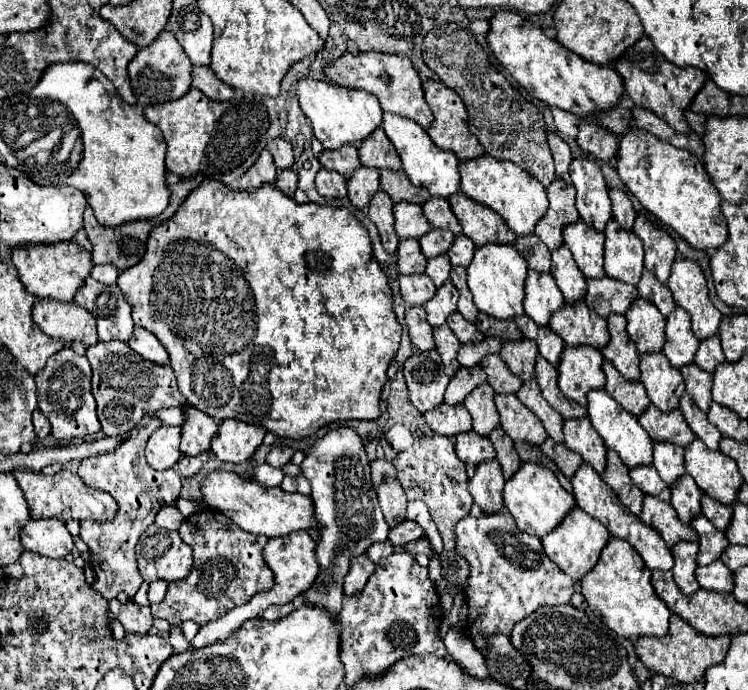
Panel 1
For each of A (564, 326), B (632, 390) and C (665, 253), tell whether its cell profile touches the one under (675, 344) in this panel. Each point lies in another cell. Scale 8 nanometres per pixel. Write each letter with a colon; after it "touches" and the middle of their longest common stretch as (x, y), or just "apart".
A: apart
B: apart
C: apart

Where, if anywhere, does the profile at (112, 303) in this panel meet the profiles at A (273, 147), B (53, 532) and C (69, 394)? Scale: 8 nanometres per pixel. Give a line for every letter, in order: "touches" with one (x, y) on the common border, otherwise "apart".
A: apart
B: apart
C: apart

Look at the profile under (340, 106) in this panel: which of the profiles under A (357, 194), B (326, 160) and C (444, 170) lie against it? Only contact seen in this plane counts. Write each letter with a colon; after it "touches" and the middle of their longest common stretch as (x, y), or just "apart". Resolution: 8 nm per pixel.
A: apart
B: touches (340, 147)
C: touches (381, 119)

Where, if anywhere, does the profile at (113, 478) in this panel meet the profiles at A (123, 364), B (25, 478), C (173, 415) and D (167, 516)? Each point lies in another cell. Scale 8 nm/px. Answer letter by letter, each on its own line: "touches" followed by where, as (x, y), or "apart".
A: touches (139, 422)
B: touches (102, 490)
C: touches (155, 418)
D: touches (158, 510)

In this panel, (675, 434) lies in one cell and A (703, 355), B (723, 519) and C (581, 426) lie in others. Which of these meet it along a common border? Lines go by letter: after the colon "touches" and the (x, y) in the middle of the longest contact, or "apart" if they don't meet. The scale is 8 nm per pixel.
A: apart
B: apart
C: apart

